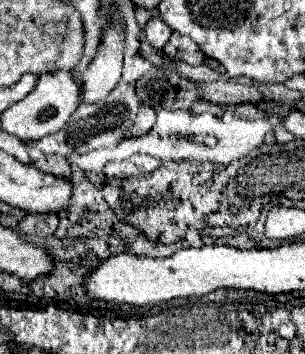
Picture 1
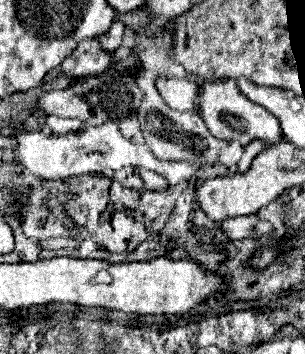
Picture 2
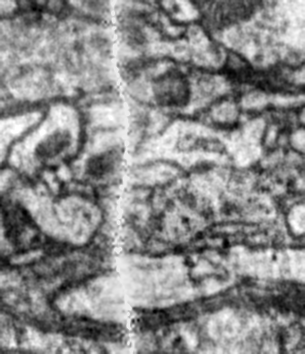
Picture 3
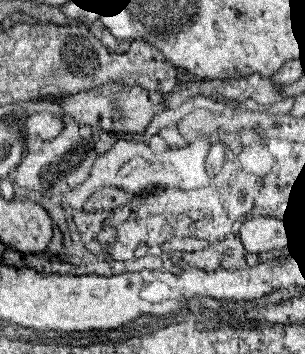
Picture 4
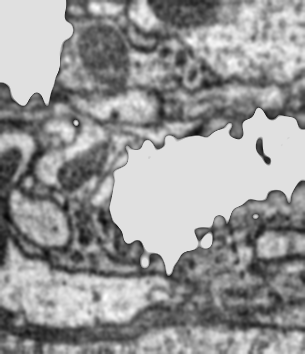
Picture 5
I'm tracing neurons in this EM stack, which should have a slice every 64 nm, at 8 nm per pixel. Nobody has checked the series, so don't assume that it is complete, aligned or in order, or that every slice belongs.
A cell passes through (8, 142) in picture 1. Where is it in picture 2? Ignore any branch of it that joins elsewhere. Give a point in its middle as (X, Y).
(250, 152)

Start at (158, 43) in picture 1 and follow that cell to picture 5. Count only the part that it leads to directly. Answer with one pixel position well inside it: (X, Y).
(146, 43)

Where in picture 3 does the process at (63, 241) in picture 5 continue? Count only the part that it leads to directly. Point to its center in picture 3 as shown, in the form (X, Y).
(71, 218)

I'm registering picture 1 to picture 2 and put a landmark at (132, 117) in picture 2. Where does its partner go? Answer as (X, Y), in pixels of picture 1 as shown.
(140, 110)

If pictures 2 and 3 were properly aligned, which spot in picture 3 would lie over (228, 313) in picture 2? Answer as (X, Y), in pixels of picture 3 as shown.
(79, 330)

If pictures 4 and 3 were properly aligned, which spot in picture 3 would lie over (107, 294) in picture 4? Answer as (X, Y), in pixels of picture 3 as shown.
(153, 274)

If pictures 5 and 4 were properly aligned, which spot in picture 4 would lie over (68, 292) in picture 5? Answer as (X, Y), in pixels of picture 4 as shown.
(56, 297)

